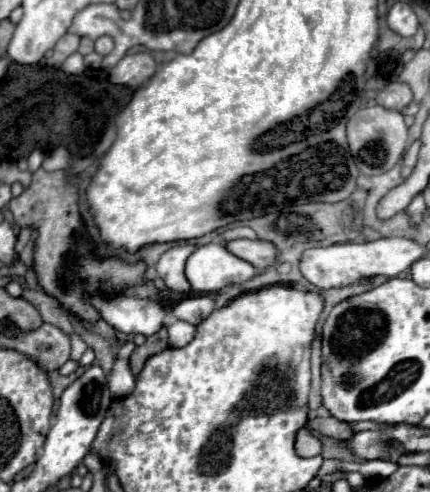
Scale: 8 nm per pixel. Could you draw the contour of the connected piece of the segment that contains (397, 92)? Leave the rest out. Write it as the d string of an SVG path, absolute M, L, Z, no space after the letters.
M390 83L378 93L376 103L388 109L404 111L412 103L412 89L406 83Z

